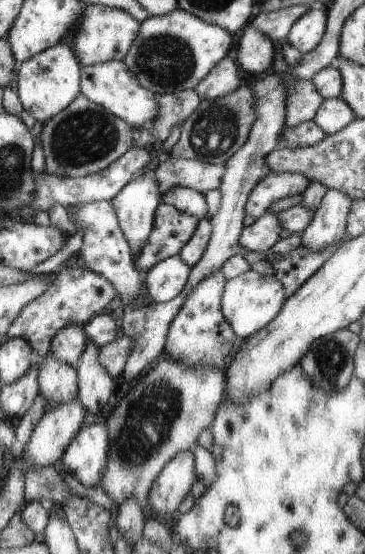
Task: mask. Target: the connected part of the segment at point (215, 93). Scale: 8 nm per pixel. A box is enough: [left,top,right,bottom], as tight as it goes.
[192,54,239,100]

